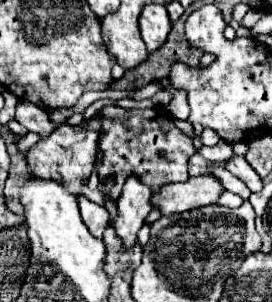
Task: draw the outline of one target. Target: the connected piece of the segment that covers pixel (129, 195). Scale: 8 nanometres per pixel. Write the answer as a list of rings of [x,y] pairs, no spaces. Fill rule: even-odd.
[[[136,177],[126,179],[122,189],[122,199],[118,199],[116,203],[118,215],[112,221],[112,227],[124,247],[134,247],[136,235],[150,213],[150,195],[152,189],[140,183]]]

